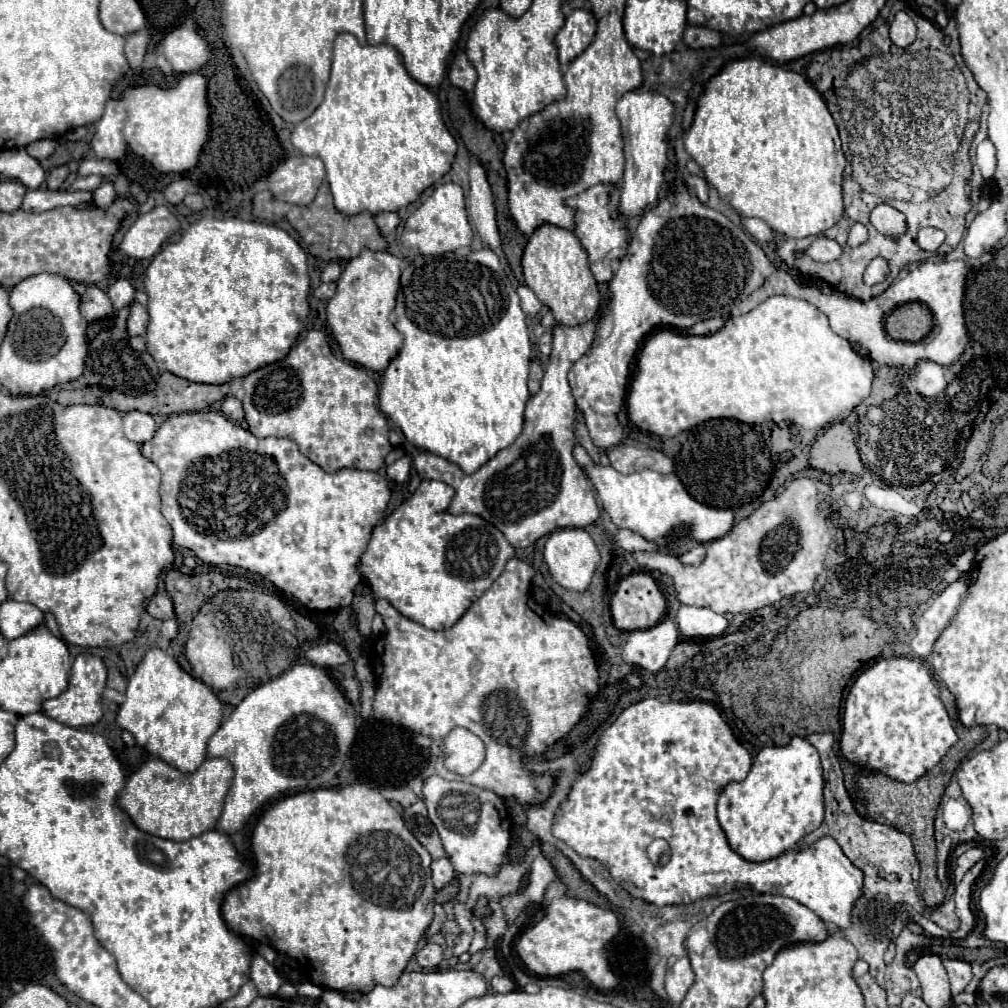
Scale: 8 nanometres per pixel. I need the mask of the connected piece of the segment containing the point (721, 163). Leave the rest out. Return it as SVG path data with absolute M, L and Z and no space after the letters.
M745 57L729 59L709 81L703 83L701 95L697 97L697 109L695 109L693 123L691 123L691 127L689 127L689 131L687 131L684 138L684 146L687 153L703 167L707 183L711 183L719 191L723 203L731 205L743 217L759 217L759 219L763 219L773 231L783 233L785 237L803 239L803 237L819 235L819 233L827 231L829 227L833 227L839 221L839 217L843 215L841 183L843 183L845 155L843 155L843 149L841 149L841 139L839 139L837 125L835 125L823 97L819 95L819 91L803 75L787 69L785 65L775 65L775 63L769 63L765 59L745 59Z

